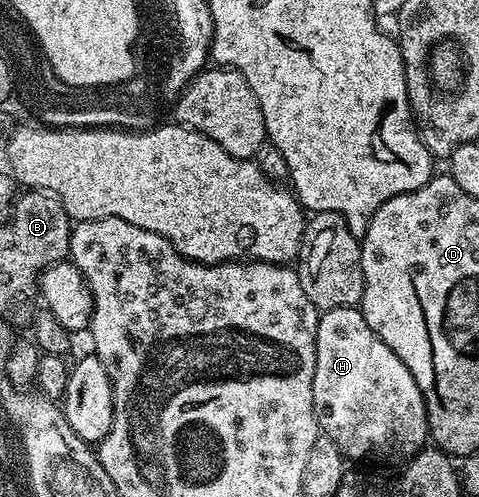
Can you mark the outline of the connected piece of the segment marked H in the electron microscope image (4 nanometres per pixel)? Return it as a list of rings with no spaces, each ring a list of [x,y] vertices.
[[[344,307],[324,312],[317,321],[317,356],[313,378],[313,412],[320,434],[331,437],[339,445],[346,460],[364,455],[382,455],[385,459],[413,457],[430,438],[429,418],[419,385],[411,377],[411,369],[375,337],[363,313],[357,307]]]

